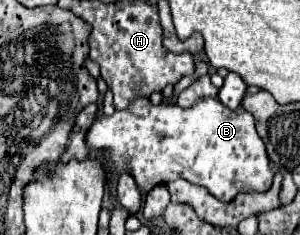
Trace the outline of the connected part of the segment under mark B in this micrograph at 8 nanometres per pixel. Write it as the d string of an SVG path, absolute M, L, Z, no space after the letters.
M217 97L198 100L186 109L164 102L152 106L148 98L138 98L126 110L116 110L112 116L96 116L88 130L88 148L110 150L114 172L122 174L126 168L146 192L158 184L184 178L192 184L202 184L218 200L230 202L240 192L268 190L274 176L252 114L232 111Z

